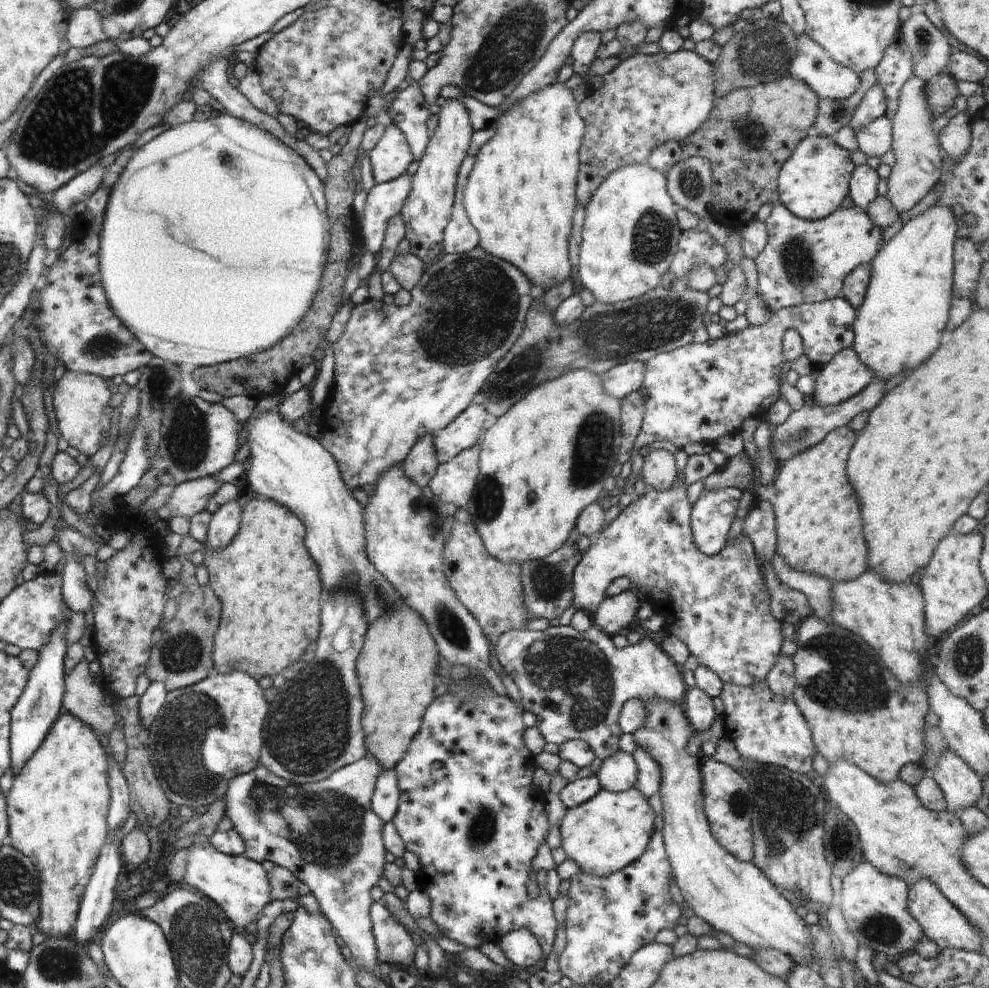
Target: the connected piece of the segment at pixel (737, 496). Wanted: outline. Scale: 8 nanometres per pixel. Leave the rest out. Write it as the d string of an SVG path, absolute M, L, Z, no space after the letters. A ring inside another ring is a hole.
M738 487L705 490L693 504L690 530L697 548L705 555L718 555L726 545L742 494Z

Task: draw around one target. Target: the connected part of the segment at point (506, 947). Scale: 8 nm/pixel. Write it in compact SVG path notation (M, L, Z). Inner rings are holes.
M527 928L509 932L498 942L506 959L522 969L534 966L542 958L543 950L536 935Z

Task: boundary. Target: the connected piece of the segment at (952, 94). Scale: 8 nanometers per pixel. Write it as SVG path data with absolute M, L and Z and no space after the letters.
M944 70L926 83L927 105L934 120L942 114L952 113L954 100L959 94L955 78Z

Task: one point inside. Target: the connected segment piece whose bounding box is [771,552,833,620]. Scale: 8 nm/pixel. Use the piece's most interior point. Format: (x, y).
(817, 589)

